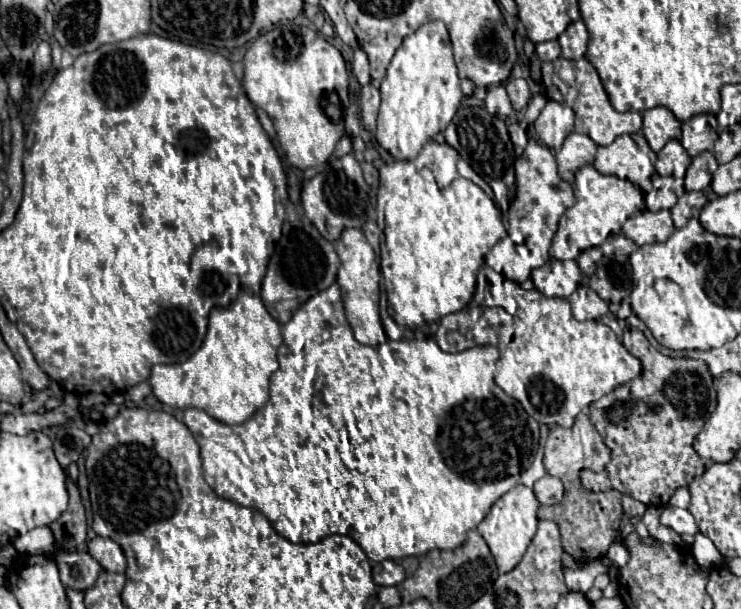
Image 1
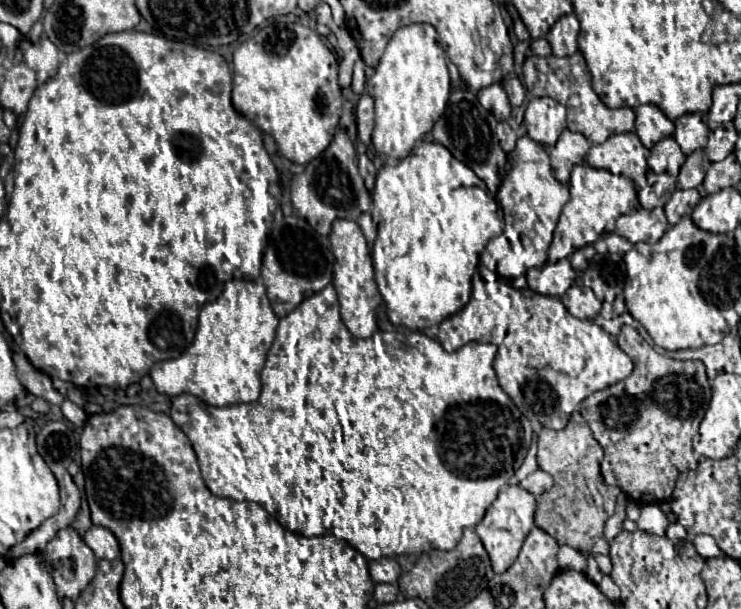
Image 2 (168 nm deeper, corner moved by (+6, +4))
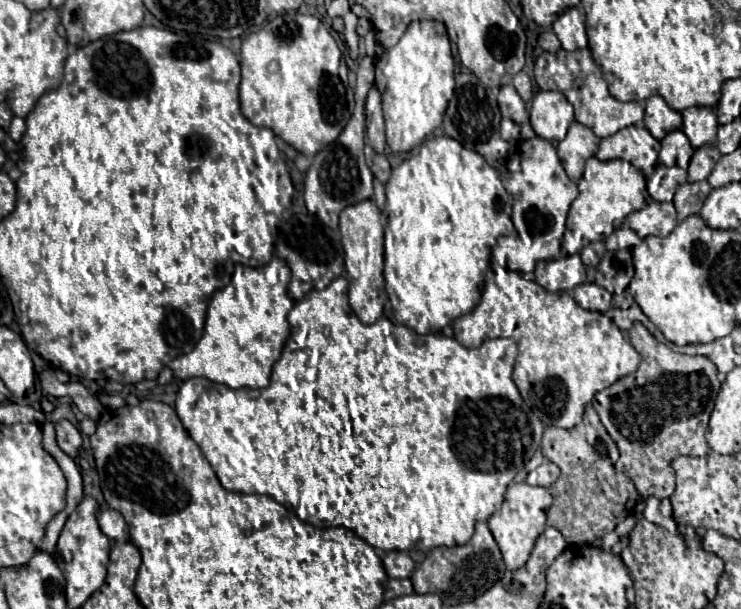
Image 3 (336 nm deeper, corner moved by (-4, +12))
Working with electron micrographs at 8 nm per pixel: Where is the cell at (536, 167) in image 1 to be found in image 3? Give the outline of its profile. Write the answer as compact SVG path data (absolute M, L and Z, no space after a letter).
M534 136L520 144L520 152L511 156L507 163L504 186L514 198L512 222L520 240L528 246L536 260L552 260L560 256L560 242L566 230L566 214L574 198L578 196L578 186L566 176L556 148L550 140Z

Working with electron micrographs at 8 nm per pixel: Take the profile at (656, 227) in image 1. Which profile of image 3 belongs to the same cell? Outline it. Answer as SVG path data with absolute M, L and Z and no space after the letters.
M650 202L642 210L632 212L626 218L626 224L640 238L646 238L650 234L668 236L676 228L678 220L676 220L676 210L672 202Z

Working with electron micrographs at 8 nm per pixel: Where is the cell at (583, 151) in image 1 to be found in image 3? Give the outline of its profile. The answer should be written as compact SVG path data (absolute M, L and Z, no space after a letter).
M574 122L568 128L566 138L558 144L558 158L564 164L566 174L570 176L570 180L578 182L584 170L584 162L596 154L600 138L584 124Z

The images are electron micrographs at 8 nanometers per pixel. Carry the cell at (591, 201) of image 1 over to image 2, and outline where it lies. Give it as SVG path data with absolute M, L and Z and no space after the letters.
M578 164L570 176L570 200L562 208L558 226L548 249L548 262L555 263L562 258L568 258L574 250L594 244L604 234L614 232L614 222L618 216L632 212L640 207L636 186L626 176L616 176L606 170L590 168L588 164Z

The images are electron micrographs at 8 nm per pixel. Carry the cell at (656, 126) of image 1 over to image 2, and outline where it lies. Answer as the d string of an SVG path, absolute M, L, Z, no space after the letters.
M654 104L638 106L634 112L636 112L636 134L646 148L652 148L658 140L674 134L674 122L668 120L660 108L654 108Z

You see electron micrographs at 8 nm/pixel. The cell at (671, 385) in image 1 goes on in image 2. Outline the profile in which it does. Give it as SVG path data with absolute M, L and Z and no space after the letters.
M632 326L620 330L618 346L632 358L632 374L624 380L624 386L610 386L588 396L580 414L604 448L604 482L618 486L640 506L662 504L670 500L678 474L698 466L692 438L710 404L706 368L700 360L682 362L658 354Z

